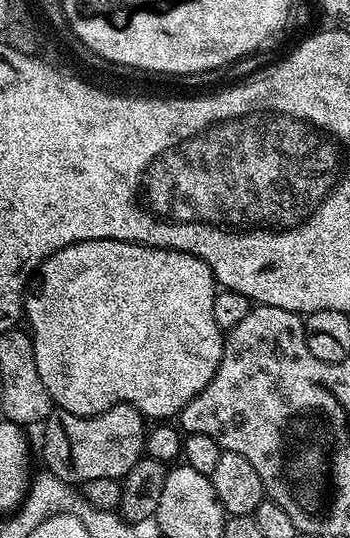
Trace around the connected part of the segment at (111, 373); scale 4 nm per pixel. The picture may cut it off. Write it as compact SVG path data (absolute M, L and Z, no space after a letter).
M94 239L74 243L53 253L35 272L23 297L25 323L28 323L26 326L33 341L33 357L37 357L37 374L41 376L41 385L45 385L52 404L58 410L74 415L99 415L113 405L128 403L148 420L174 420L183 412L185 405L189 405L189 401L193 401L193 397L197 397L197 393L201 393L201 389L213 381L213 373L217 373L217 365L221 365L225 332L219 328L217 321L213 321L213 297L216 290L217 284L209 265L184 251L146 247L129 241Z

